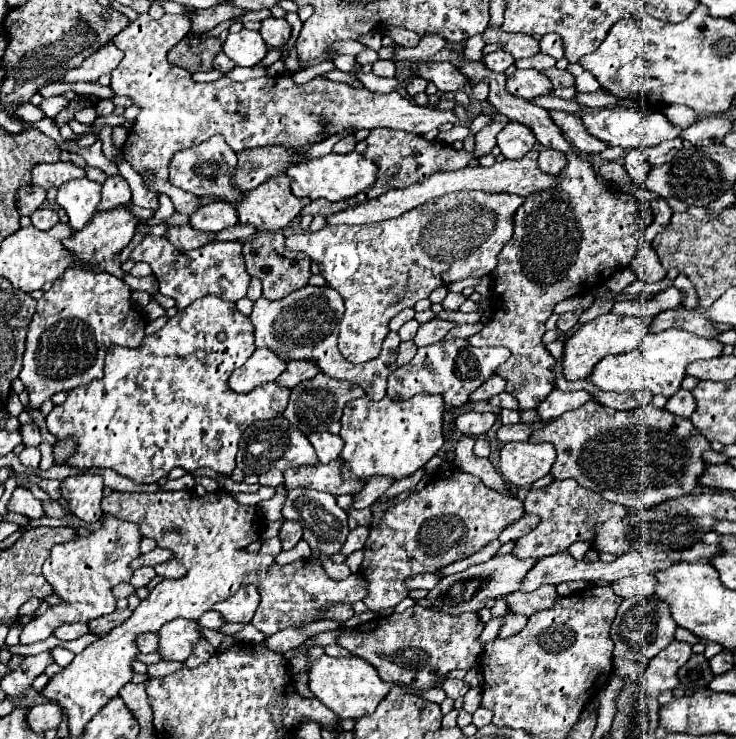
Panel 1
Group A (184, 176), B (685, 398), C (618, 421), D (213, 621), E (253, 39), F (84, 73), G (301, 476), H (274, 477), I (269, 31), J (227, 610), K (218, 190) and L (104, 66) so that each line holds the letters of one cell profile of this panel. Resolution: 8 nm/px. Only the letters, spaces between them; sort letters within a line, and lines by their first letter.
A K
B
C
D
E
F L
G
H
I
J

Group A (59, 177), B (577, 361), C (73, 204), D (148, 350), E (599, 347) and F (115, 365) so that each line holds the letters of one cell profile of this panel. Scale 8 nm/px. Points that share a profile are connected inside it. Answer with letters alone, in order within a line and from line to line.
A
B E
C
D F

